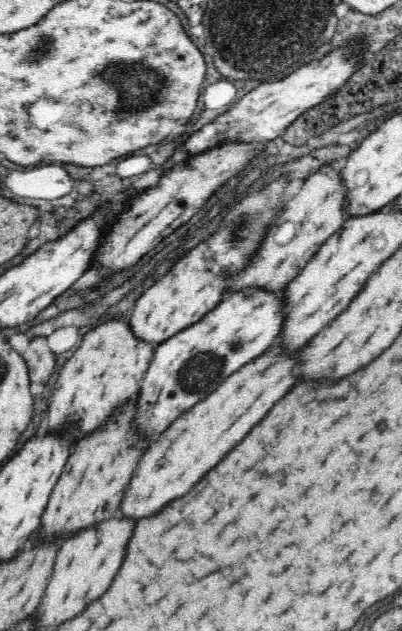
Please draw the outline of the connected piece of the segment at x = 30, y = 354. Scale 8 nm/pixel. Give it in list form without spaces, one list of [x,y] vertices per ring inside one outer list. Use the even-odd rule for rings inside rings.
[[[36,337],[30,339],[27,349],[22,354],[26,358],[28,370],[30,370],[30,380],[34,384],[46,384],[48,378],[54,372],[54,354],[48,348],[47,337]]]

